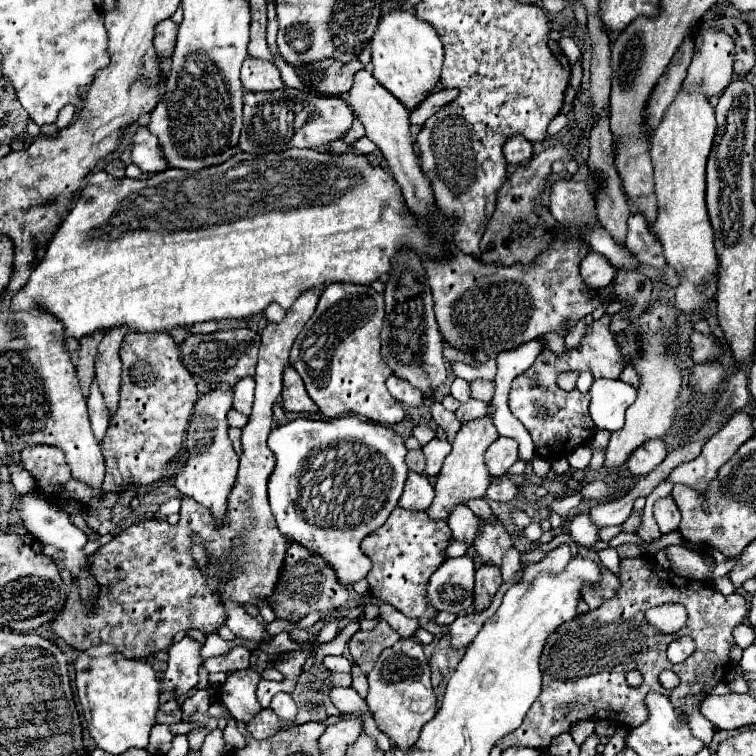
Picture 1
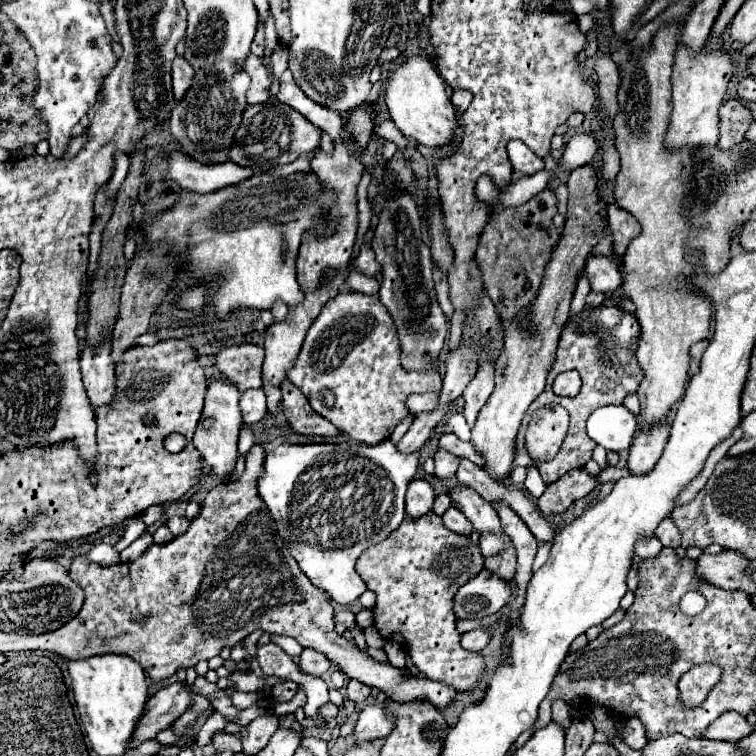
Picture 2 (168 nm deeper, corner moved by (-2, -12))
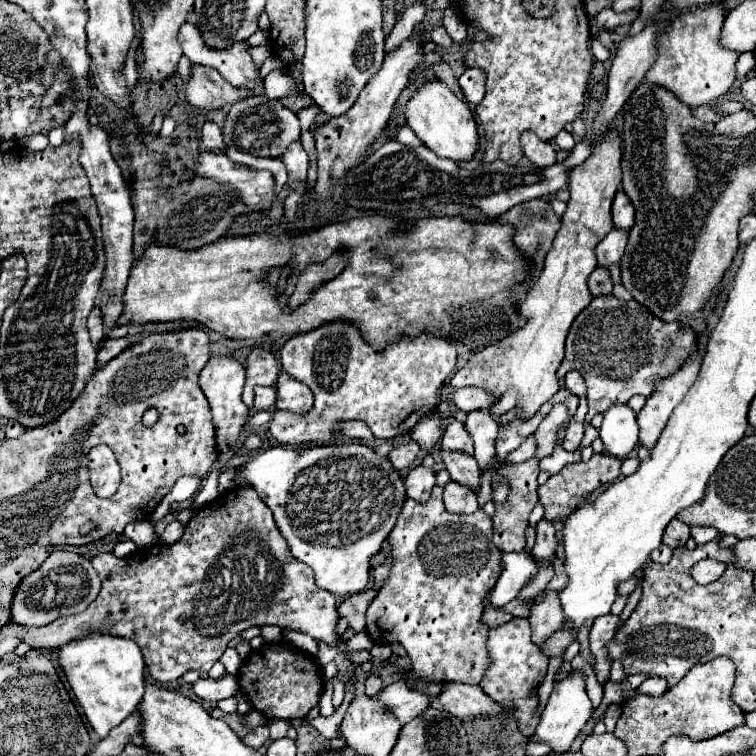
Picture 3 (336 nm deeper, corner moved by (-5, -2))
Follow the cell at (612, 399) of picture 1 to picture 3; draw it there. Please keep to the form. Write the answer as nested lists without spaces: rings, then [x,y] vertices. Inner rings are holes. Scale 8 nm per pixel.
[[[611,406],[605,412],[601,424],[601,440],[611,456],[625,460],[627,454],[637,446],[638,434],[637,416],[629,406]]]

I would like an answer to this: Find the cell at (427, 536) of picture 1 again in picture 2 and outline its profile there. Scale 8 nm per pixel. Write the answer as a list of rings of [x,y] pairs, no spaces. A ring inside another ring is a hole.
[[[428,512],[422,518],[404,518],[400,528],[392,532],[392,536],[368,548],[356,562],[356,570],[366,582],[368,590],[372,590],[378,596],[374,606],[374,624],[380,630],[380,634],[386,640],[398,642],[424,676],[428,676],[430,680],[440,680],[442,684],[448,684],[456,690],[472,688],[484,672],[482,656],[460,646],[460,634],[456,632],[456,618],[452,612],[452,596],[456,594],[456,590],[466,580],[476,576],[482,568],[484,558],[478,546],[474,546],[470,538],[466,540],[464,536],[458,536],[452,530],[448,530],[442,524],[442,518],[434,512]]]

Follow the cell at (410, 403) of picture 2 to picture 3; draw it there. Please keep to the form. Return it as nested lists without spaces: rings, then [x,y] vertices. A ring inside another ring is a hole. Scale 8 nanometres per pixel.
[[[467,386],[467,388],[459,388],[453,394],[453,404],[459,410],[471,412],[471,410],[489,410],[493,406],[493,402],[497,402],[499,398],[495,398],[495,394],[487,394],[487,390],[479,390],[475,386]]]

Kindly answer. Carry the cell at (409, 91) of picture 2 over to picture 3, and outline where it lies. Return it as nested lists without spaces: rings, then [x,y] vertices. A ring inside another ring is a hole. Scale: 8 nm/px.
[[[431,80],[419,88],[419,92],[409,100],[405,108],[405,118],[417,138],[429,150],[439,154],[439,158],[449,158],[453,162],[469,162],[479,148],[479,132],[469,106],[439,80]]]

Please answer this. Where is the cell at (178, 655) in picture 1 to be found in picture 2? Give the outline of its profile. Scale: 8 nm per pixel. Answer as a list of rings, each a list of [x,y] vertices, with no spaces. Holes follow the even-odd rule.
[[[174,682],[166,688],[160,688],[150,700],[148,700],[148,708],[140,720],[140,724],[136,726],[134,734],[132,734],[132,746],[138,746],[144,740],[156,738],[156,734],[168,726],[174,724],[174,720],[178,716],[184,714],[184,710],[190,704],[190,696],[192,696],[192,688],[186,682]]]

